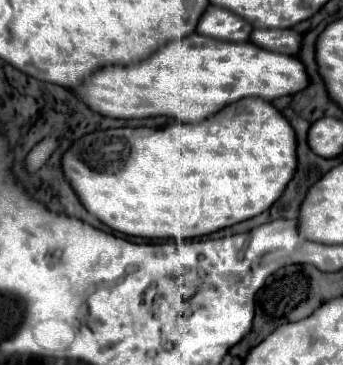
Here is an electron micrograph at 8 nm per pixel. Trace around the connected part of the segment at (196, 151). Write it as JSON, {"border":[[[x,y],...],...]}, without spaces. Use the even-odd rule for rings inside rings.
{"border":[[[244,97],[242,107],[240,107],[240,101],[228,103],[224,109],[220,109],[218,113],[214,113],[212,117],[208,117],[202,123],[192,123],[192,125],[190,123],[172,123],[172,125],[160,127],[160,129],[122,127],[122,129],[94,131],[90,135],[86,135],[84,139],[76,141],[74,147],[68,149],[62,157],[64,177],[68,179],[70,187],[74,189],[74,193],[78,195],[78,199],[86,207],[86,211],[92,213],[98,221],[102,221],[104,225],[108,225],[114,231],[120,231],[120,233],[132,235],[132,237],[144,237],[144,239],[166,239],[166,237],[194,239],[194,237],[200,237],[200,235],[214,233],[222,227],[236,225],[236,223],[246,221],[254,215],[260,215],[282,195],[284,187],[288,185],[288,181],[294,175],[294,169],[296,169],[296,137],[294,137],[294,131],[292,131],[290,123],[268,101],[264,101],[260,97]]]}

